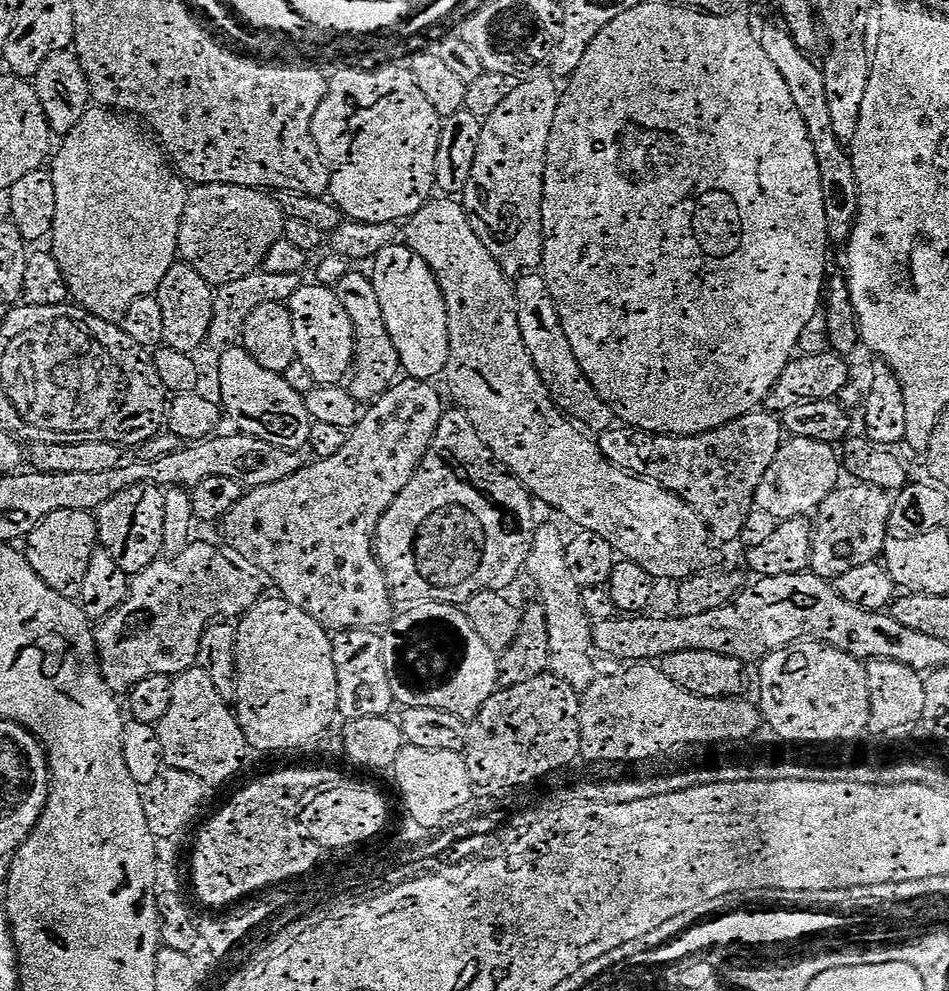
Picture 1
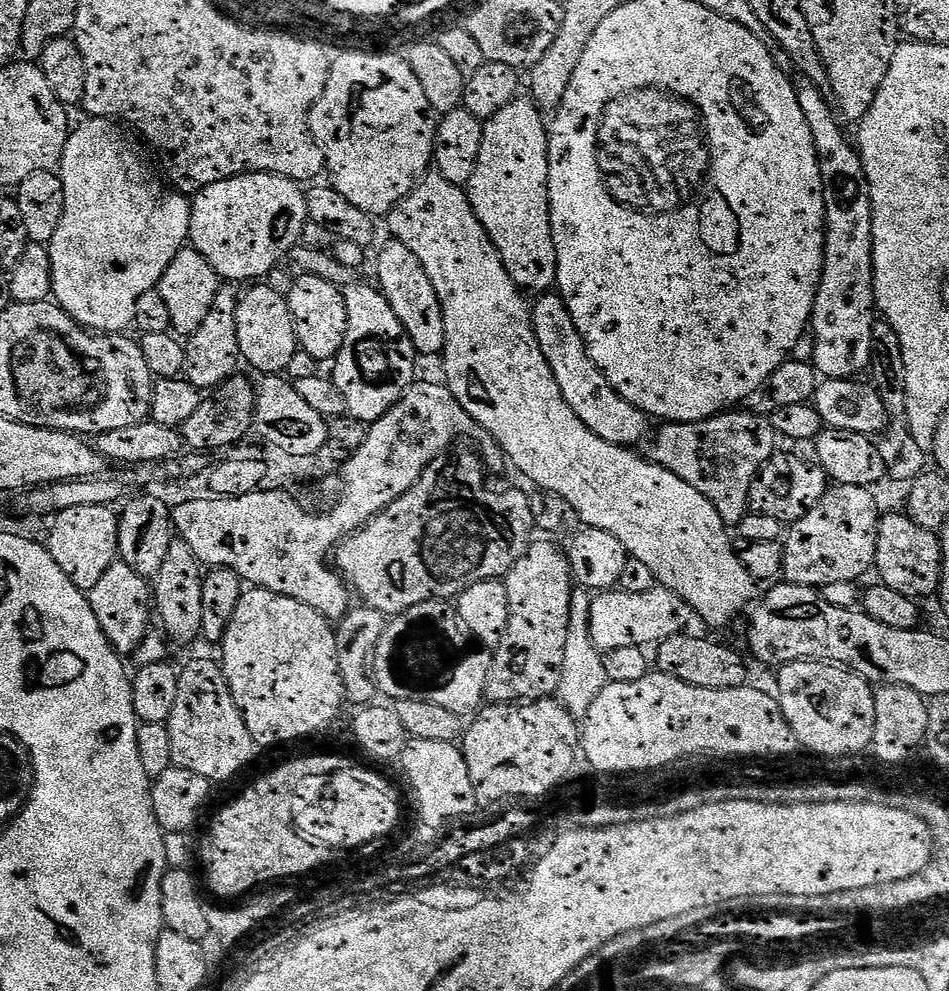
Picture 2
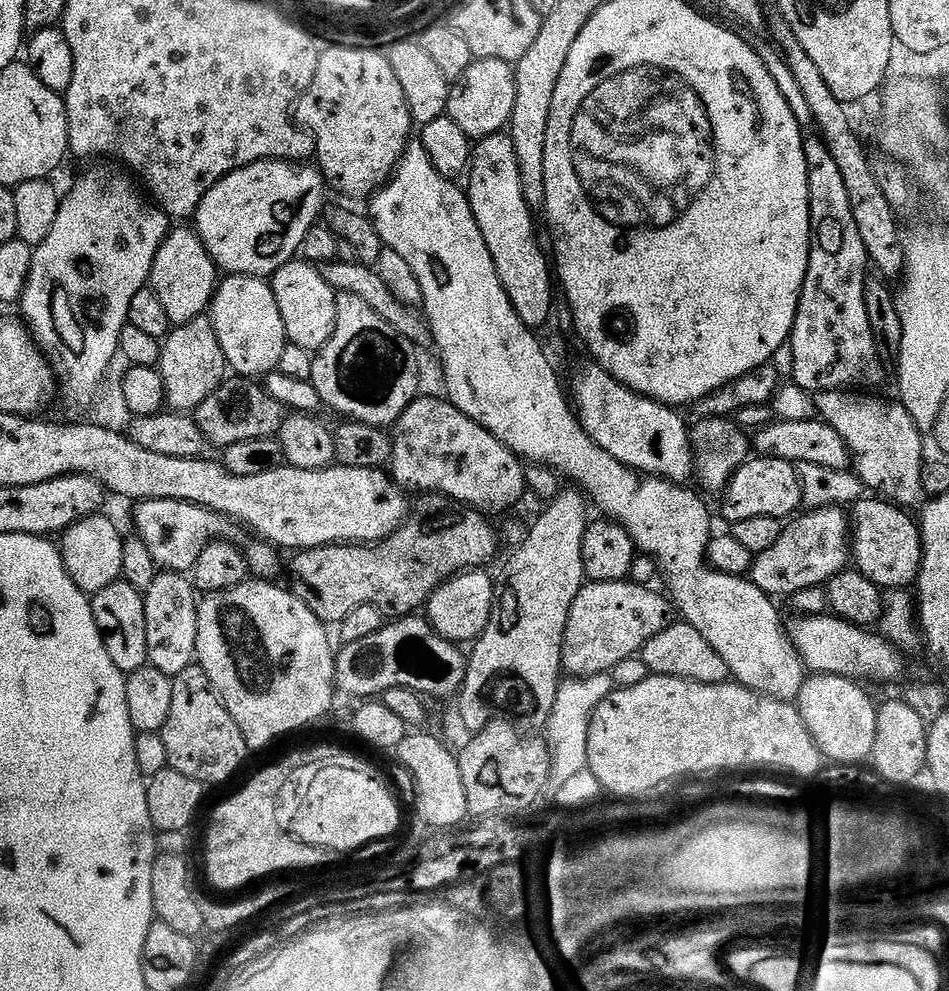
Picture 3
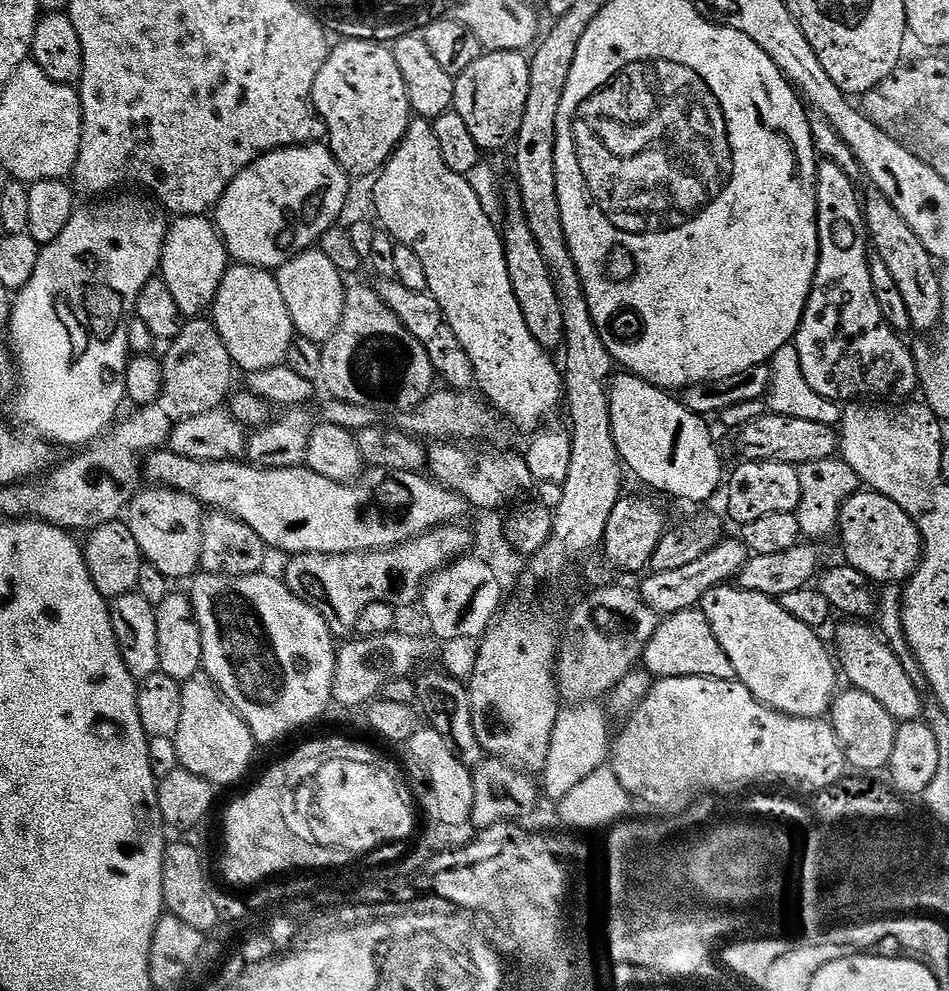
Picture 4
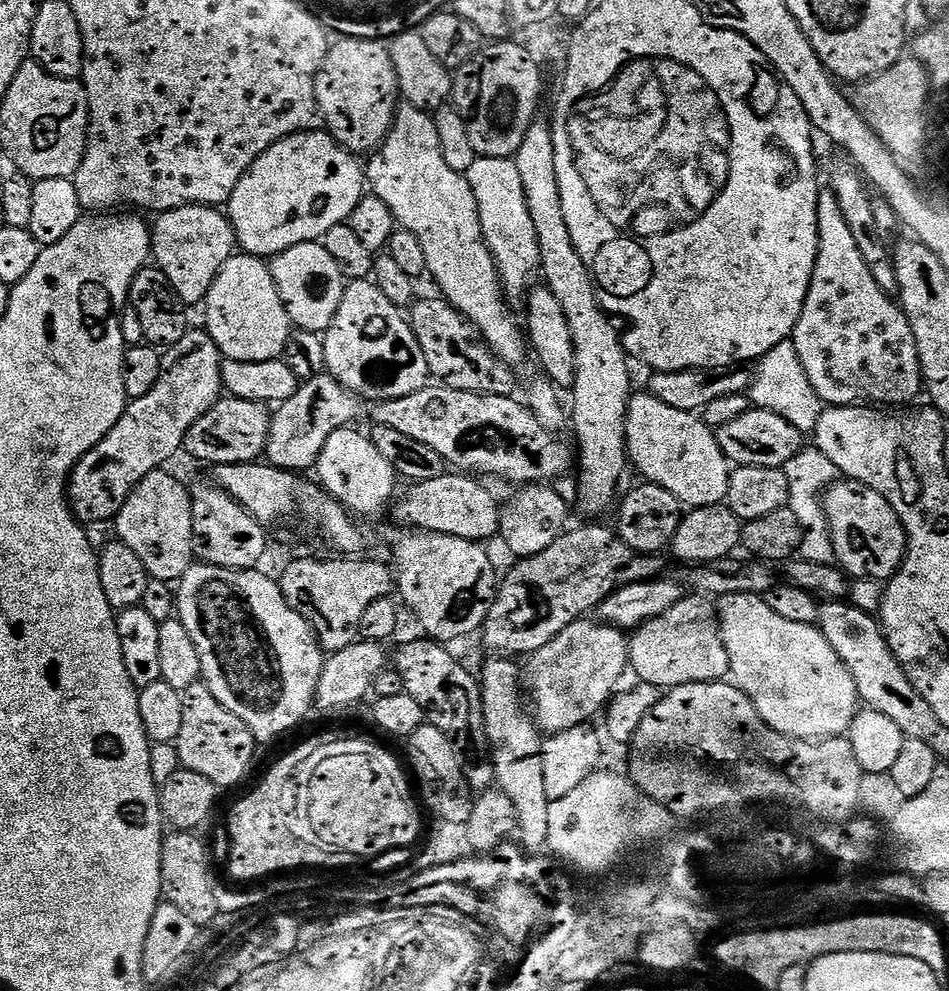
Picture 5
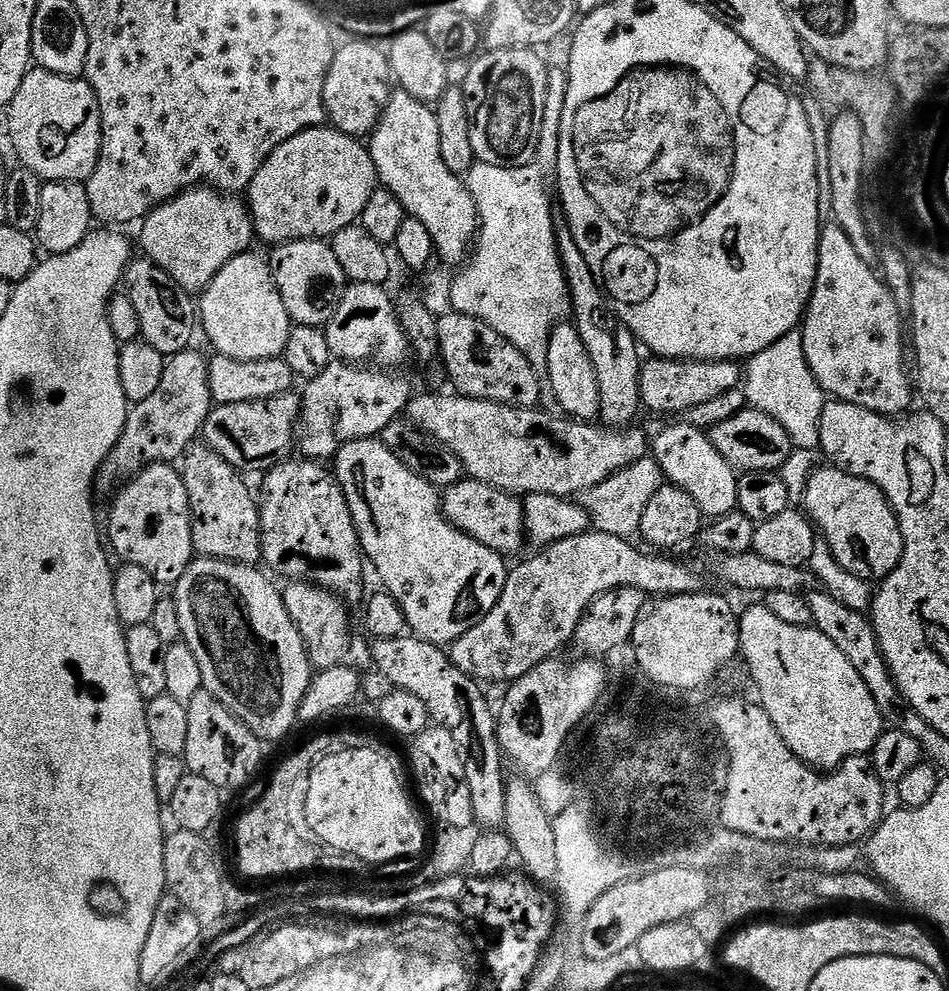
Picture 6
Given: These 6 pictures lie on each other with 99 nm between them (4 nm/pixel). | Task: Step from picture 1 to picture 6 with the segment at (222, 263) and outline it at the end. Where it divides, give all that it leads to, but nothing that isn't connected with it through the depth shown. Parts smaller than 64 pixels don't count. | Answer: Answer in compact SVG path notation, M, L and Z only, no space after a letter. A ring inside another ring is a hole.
M321 126L318 128L308 128L305 132L298 133L297 136L291 136L286 142L282 142L273 152L268 155L267 160L258 171L254 174L254 178L248 184L246 189L246 207L252 217L252 226L257 237L260 236L268 243L268 246L279 246L288 243L289 240L315 240L317 238L331 238L335 232L343 228L351 228L361 219L364 206L370 198L373 189L377 187L378 177L376 167L372 161L371 151L367 147L364 148L359 144L355 135L338 132L331 126Z

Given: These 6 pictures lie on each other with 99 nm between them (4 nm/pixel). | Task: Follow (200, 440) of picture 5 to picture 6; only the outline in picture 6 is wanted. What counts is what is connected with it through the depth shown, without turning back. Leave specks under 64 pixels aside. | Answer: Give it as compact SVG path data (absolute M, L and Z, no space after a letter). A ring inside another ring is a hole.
M289 390L274 398L213 407L204 420L203 443L222 454L222 458L226 458L230 466L245 473L263 473L275 468L277 464L285 463L294 452L294 437L302 403L301 397L294 393L295 391Z

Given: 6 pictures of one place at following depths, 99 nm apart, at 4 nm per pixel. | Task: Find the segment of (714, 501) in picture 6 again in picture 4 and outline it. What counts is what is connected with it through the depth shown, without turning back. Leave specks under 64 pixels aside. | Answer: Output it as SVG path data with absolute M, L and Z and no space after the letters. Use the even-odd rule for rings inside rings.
M639 378L631 382L636 393L633 396L624 396L621 400L613 399L610 410L614 442L618 446L618 454L625 469L631 475L633 472L642 483L649 484L668 496L677 496L680 500L698 504L694 506L703 505L703 500L710 499L719 488L721 491L722 481L726 476L726 468L724 472L720 452L716 449L716 440L708 429L709 421L697 412L691 412L671 391L656 388L650 382Z

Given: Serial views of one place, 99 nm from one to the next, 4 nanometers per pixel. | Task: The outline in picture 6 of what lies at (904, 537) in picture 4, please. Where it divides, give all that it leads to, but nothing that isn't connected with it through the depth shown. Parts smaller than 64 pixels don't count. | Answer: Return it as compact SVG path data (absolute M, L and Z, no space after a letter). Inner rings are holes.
M835 466L823 467L804 484L803 511L810 517L819 535L820 532L824 535L823 543L832 551L832 557L851 576L857 576L869 582L884 581L900 565L900 559L904 553L904 539L900 533L900 523L896 521L896 516L888 505L888 499L877 484L872 484L861 476L852 476Z

